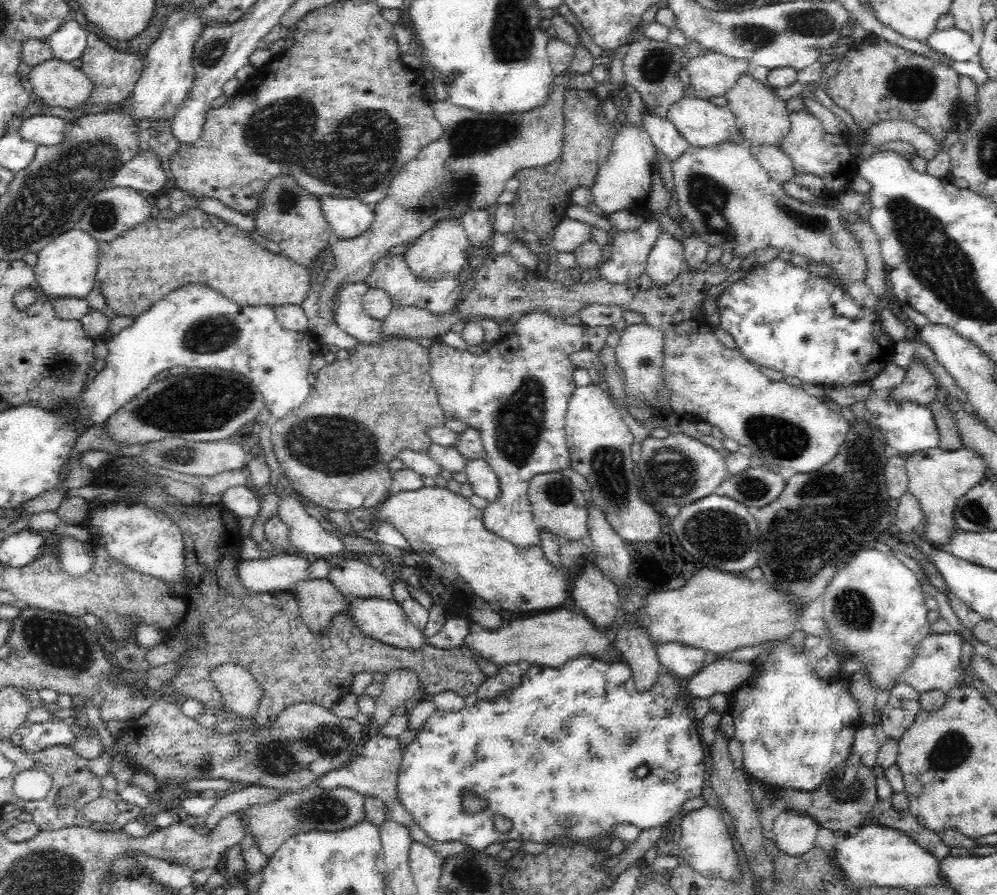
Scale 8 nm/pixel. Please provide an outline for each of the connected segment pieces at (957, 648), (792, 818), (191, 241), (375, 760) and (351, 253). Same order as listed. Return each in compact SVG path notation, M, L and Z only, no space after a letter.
M955 630L948 634L936 634L925 636L917 648L913 650L914 654L910 658L910 664L907 669L902 670L896 676L897 682L907 682L913 686L919 693L925 693L931 690L938 690L944 693L947 698L949 690L955 686L964 686L967 677L979 680L980 678L973 672L971 662L963 667L960 666L962 658L962 643L964 639L961 634Z
M785 810L774 818L771 830L781 852L801 856L817 845L816 839L820 828L811 816Z
M201 209L186 210L186 216L178 214L174 222L166 222L162 218L152 222L150 218L110 243L110 255L104 256L100 253L101 256L98 257L96 286L102 291L108 307L119 316L140 316L140 313L147 312L156 302L163 300L171 291L175 291L175 288L190 283L211 287L240 307L264 307L272 310L280 306L302 308L301 305L306 301L312 284L308 270L300 264L260 248L249 238L249 234L242 232L238 226L226 224L216 216L204 214Z
M377 734L372 738L367 738L365 744L352 757L348 764L340 769L331 770L324 774L318 781L314 782L314 786L319 786L322 790L348 788L364 795L365 797L374 797L384 804L387 809L387 817L398 823L402 827L406 827L410 831L410 838L414 842L421 842L430 848L434 848L436 852L444 852L446 848L440 850L440 842L434 842L422 827L414 820L414 817L408 812L407 808L397 799L397 777L400 772L398 769L401 765L402 748L397 736L388 737L386 735Z
M583 45L575 48L575 53L569 68L557 77L554 77L551 91L546 102L531 111L522 113L487 114L470 109L460 108L450 101L435 99L431 102L432 112L442 127L440 138L436 138L425 146L416 157L409 160L391 180L387 195L378 204L373 206L373 223L368 232L352 240L341 240L330 247L334 264L331 271L321 284L318 300L318 317L326 319L328 323L336 325L334 306L337 305L337 296L334 295L344 284L364 283L365 279L376 268L377 262L389 252L392 247L414 244L420 236L432 230L435 224L444 219L461 220L462 215L473 208L492 209L497 205L496 198L504 191L504 185L516 171L523 168L532 168L538 165L547 165L555 161L561 153L564 136L564 92L567 90L567 80L572 74L590 73L594 68L594 56Z

